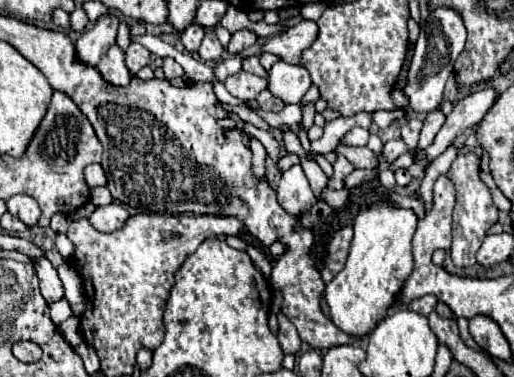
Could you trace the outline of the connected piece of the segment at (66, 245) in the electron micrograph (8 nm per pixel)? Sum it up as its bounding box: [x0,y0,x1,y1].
[56,235,74,263]

